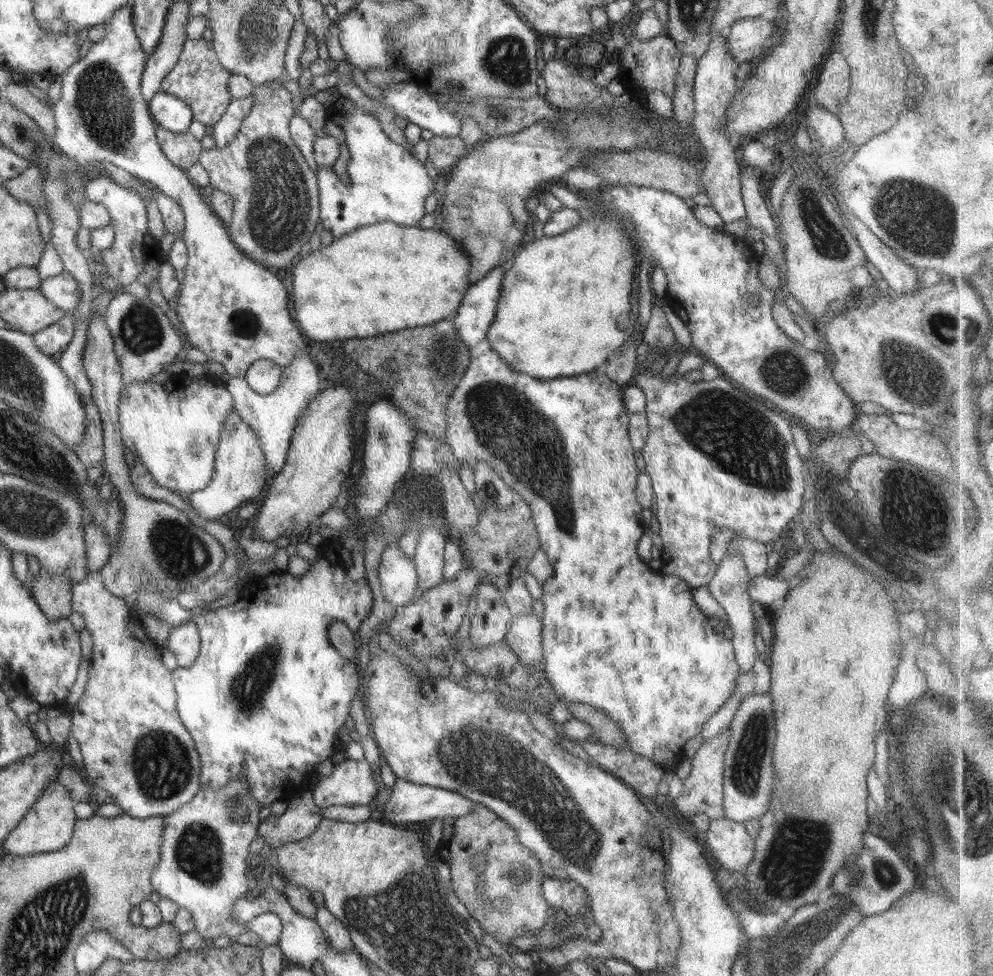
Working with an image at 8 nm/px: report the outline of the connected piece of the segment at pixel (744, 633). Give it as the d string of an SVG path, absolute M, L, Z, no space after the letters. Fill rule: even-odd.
M728 554L725 559L718 564L713 580L707 584L710 594L718 601L718 604L727 614L727 624L733 629L732 642L735 650L736 662L740 665L739 670L748 672L752 670L756 662L758 650L754 645L754 635L757 630L757 622L752 613L752 599L748 594L749 580L751 576L747 573L746 565L739 554Z

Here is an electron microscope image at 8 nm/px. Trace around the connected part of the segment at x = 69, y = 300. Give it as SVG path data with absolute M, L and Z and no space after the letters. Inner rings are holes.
M68 272L58 274L56 278L46 278L40 284L39 292L56 308L70 313L78 309L83 300L83 288L80 288L79 280Z

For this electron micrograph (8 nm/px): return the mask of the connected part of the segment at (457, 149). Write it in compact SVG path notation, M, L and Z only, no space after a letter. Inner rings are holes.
M434 135L427 142L429 146L428 156L432 160L432 166L439 174L449 172L461 159L461 155L465 154L465 150L469 148L469 145L459 136Z

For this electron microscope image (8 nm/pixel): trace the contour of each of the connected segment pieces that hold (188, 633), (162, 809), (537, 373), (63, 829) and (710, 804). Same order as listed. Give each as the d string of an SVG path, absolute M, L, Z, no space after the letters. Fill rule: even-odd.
M194 620L172 626L167 648L177 658L180 667L189 668L200 654L201 638Z
M99 571L90 572L89 575L76 584L70 587L72 595L72 610L77 612L85 620L85 628L90 631L93 638L93 654L91 656L91 664L88 669L88 680L85 685L85 691L76 705L69 709L72 728L70 730L74 738L77 740L77 745L84 759L84 766L81 771L87 778L90 785L96 785L98 788L104 789L109 795L109 801L117 806L120 806L127 815L132 815L134 818L150 818L150 817L165 817L180 809L188 802L194 799L194 796L200 791L200 772L201 761L194 740L188 733L184 723L180 721L177 713L177 692L173 679L173 670L170 670L162 660L163 649L157 646L152 640L147 637L144 630L144 625L128 607L127 602L114 596L102 582L102 577Z
M596 213L582 219L575 227L564 231L556 236L546 236L539 239L534 238L529 243L519 246L515 256L504 272L502 285L500 286L499 301L494 316L494 321L487 332L487 340L491 347L500 355L508 366L521 373L536 379L554 379L554 378L572 378L592 371L596 371L600 365L603 365L608 357L626 343L635 330L636 317L626 316L632 310L630 304L630 294L632 294L632 282L634 282L634 271L638 263L636 260L636 246L632 244L633 238L629 230L623 225L623 222L610 213Z
M52 781L50 786L44 790L43 796L39 798L28 814L24 815L23 820L19 822L14 830L11 830L1 847L14 855L32 856L33 854L42 854L48 852L58 852L66 848L67 844L74 836L74 822L76 815L75 808L72 808L72 798L66 786L59 782Z
M729 724L727 729L724 729L714 739L704 740L704 745L694 755L691 760L692 773L683 780L682 794L676 799L670 799L677 815L687 818L702 813L708 815L711 819L724 817L724 809L722 809L724 754L728 751L728 740L730 740L730 734L732 734L730 728L732 728L732 724Z

